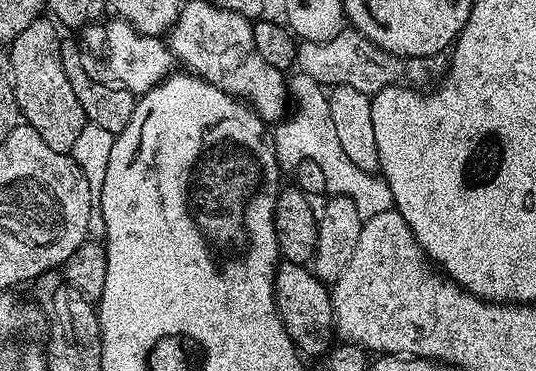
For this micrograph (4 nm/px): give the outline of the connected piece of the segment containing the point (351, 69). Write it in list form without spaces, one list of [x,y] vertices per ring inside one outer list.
[[[344,27],[330,39],[332,41],[300,40],[295,54],[298,72],[309,75],[309,79],[324,87],[344,85],[368,95],[377,94],[390,85],[435,87],[451,68],[451,58],[446,52],[435,57],[394,57],[350,27]]]

